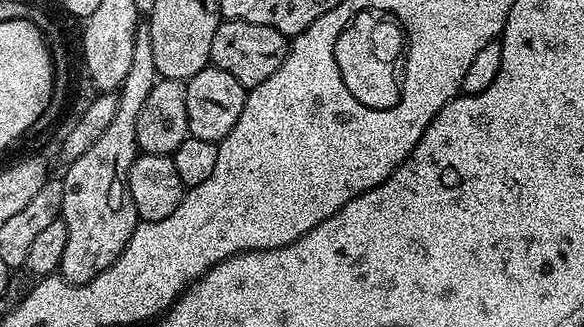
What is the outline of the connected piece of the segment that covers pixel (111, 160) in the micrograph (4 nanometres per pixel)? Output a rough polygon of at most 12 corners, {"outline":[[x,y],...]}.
{"outline":[[147,24],[114,119],[67,166],[58,273],[72,285],[118,259],[136,230],[128,172],[158,74]]}

